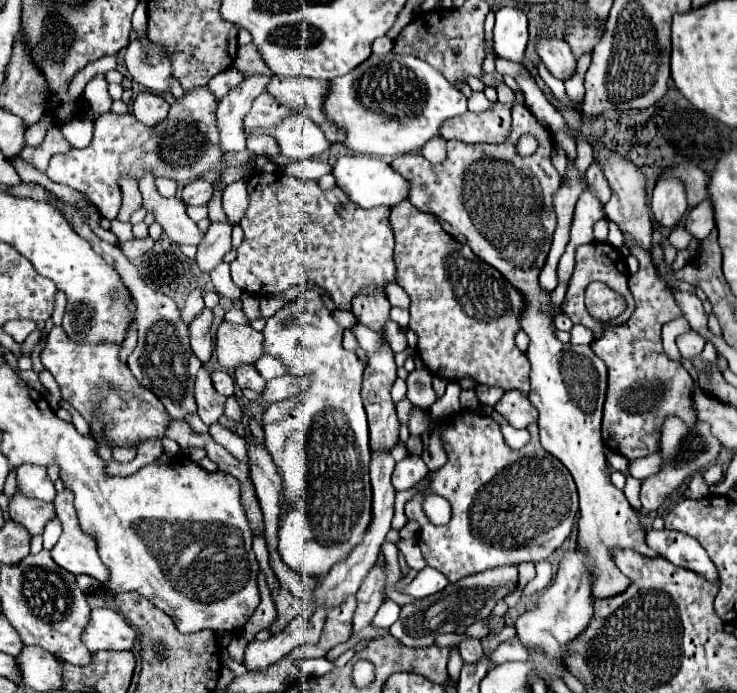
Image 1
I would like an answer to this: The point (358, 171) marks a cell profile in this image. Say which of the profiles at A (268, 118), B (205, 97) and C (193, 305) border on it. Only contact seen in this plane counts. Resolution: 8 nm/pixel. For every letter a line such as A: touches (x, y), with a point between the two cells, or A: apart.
A: apart
B: apart
C: apart

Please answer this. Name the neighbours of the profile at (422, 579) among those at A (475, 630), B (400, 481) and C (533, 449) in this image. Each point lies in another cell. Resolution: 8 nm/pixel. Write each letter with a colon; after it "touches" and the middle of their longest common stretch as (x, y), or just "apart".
A: apart
B: apart
C: touches (439, 571)

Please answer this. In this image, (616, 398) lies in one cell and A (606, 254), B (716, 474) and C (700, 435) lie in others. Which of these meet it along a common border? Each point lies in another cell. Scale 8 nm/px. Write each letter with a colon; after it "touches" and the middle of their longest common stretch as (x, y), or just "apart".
A: touches (633, 307)
B: apart
C: touches (666, 420)

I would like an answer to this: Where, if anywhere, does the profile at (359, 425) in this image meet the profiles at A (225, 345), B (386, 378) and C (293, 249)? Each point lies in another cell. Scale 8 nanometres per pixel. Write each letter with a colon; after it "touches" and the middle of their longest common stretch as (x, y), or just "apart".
A: touches (262, 343)
B: touches (364, 409)
C: touches (321, 288)

